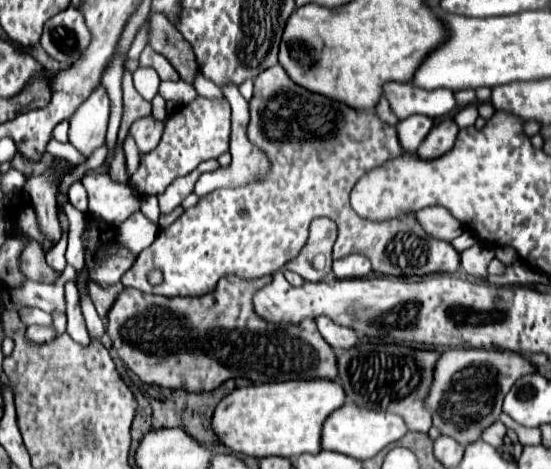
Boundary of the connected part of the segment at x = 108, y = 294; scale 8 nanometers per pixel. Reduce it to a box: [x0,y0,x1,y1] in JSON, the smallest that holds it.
[89,280,123,320]

